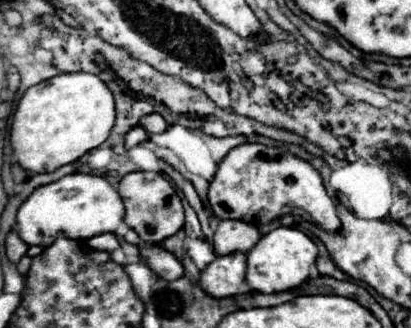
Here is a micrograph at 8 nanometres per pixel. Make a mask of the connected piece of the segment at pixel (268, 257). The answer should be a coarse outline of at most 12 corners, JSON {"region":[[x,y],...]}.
{"region":[[280,226],[248,256],[248,286],[260,294],[298,288],[318,248]]}

